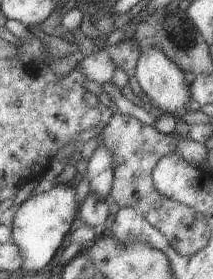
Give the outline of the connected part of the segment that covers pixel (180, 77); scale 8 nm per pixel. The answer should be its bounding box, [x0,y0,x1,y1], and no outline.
[135,47,192,116]

